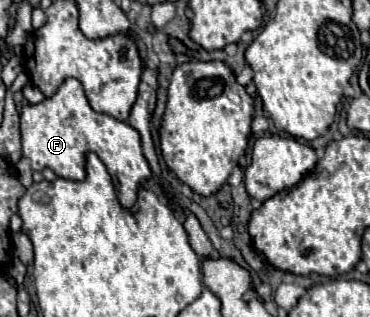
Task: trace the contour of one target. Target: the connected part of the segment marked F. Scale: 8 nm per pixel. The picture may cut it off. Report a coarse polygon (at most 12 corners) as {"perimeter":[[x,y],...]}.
{"perimeter":[[80,81],[20,113],[24,187],[82,181],[96,153],[130,209],[152,177],[138,131],[96,113]]}

